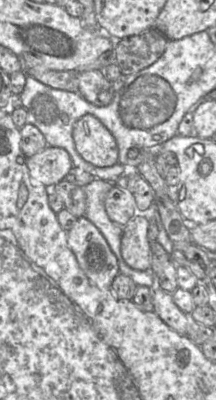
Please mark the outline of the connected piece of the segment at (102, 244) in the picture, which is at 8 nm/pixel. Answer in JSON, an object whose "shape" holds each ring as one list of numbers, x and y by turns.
{"shape":[[85,216,79,217,67,232,67,243,90,282,98,288,111,288,119,266,100,230]]}

